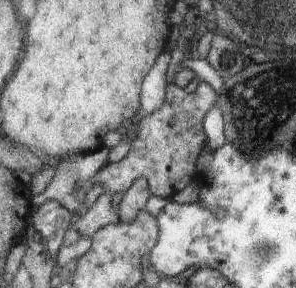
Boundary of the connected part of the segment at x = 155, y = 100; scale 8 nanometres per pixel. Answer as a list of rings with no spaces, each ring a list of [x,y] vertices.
[[[171,50],[163,51],[154,62],[151,71],[145,75],[142,82],[140,94],[140,111],[139,115],[145,116],[157,111],[163,101],[165,101],[165,93],[167,84],[167,69],[169,69],[169,61],[171,61]]]

